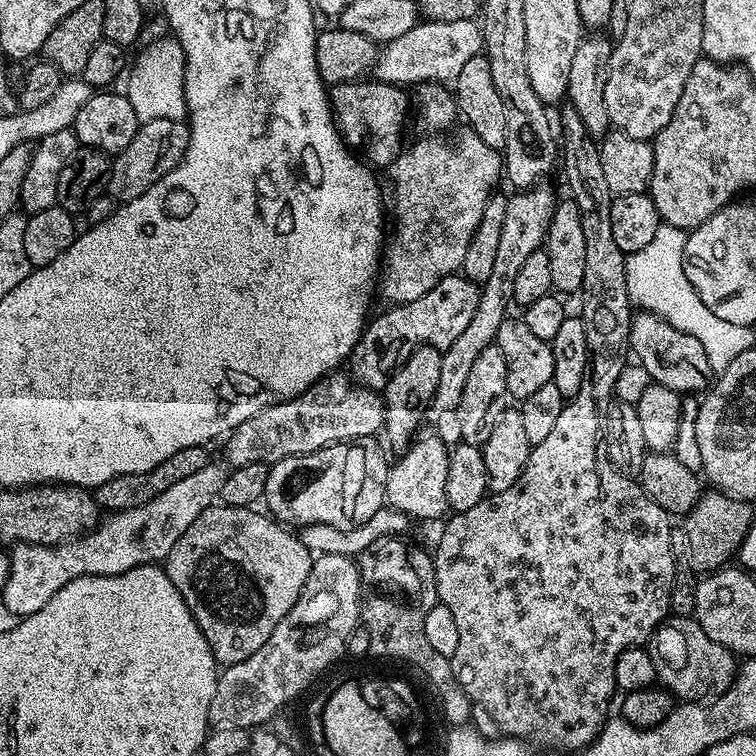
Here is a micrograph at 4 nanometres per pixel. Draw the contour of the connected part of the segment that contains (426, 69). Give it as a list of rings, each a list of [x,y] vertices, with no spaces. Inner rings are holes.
[[[476,20],[417,22],[410,30],[406,30],[406,34],[387,41],[379,49],[374,61],[374,76],[377,81],[393,86],[416,86],[421,82],[452,82],[462,70],[462,66],[466,66],[470,58],[481,55],[483,48],[484,34]]]

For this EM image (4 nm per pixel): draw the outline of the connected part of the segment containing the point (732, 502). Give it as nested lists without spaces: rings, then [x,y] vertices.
[[[708,490],[701,495],[700,500],[692,507],[688,515],[683,517],[682,528],[688,534],[692,570],[696,574],[707,574],[725,567],[728,560],[739,553],[742,542],[746,538],[746,530],[754,522],[753,505],[747,500],[739,500],[727,496],[725,492]]]

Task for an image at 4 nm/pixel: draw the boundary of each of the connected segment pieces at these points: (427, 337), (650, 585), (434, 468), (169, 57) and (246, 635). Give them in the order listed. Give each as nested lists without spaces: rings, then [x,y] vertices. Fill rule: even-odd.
[[[463,274],[442,278],[434,290],[414,298],[414,302],[389,307],[380,317],[369,319],[360,340],[352,347],[350,376],[359,387],[383,390],[389,374],[416,348],[427,346],[441,350],[454,346],[454,342],[466,330],[474,310],[478,306],[480,288]]]
[[[564,106],[559,109],[560,112],[560,128],[558,124],[558,136],[564,139],[564,176],[568,179],[568,188],[570,191],[570,199],[572,199],[578,206],[578,210],[582,214],[582,230],[586,237],[586,274],[582,278],[582,286],[578,293],[580,299],[580,309],[578,315],[583,320],[586,326],[586,346],[588,347],[588,374],[585,376],[582,386],[578,390],[578,394],[574,394],[565,403],[562,414],[558,414],[558,419],[550,430],[549,436],[542,442],[532,445],[532,453],[526,462],[526,466],[522,470],[520,480],[516,483],[516,487],[510,490],[502,490],[501,492],[492,492],[478,502],[478,506],[470,506],[470,510],[465,512],[457,512],[451,518],[452,521],[444,528],[444,533],[440,536],[440,541],[436,544],[436,556],[434,552],[434,567],[436,570],[436,594],[439,603],[444,604],[450,609],[450,614],[454,618],[454,623],[458,626],[458,650],[454,650],[454,654],[450,657],[453,668],[456,669],[456,681],[460,683],[460,687],[464,689],[464,693],[470,701],[470,716],[474,721],[474,727],[480,735],[492,738],[499,733],[501,737],[511,738],[519,742],[527,742],[529,740],[532,744],[537,744],[540,748],[549,748],[552,752],[572,752],[572,754],[579,753],[580,749],[587,748],[589,744],[595,740],[596,736],[604,727],[606,721],[609,719],[608,707],[612,704],[612,695],[617,695],[618,689],[616,686],[616,679],[614,678],[614,668],[618,662],[618,658],[628,648],[639,648],[649,643],[650,637],[655,632],[659,624],[663,624],[666,617],[669,615],[672,606],[672,584],[676,580],[676,560],[672,556],[672,534],[674,531],[673,521],[670,519],[666,510],[662,510],[662,506],[658,506],[652,500],[647,498],[640,498],[637,504],[628,504],[625,508],[619,508],[616,504],[611,504],[608,500],[603,500],[600,497],[600,472],[596,469],[596,459],[601,459],[602,456],[602,413],[613,403],[616,387],[618,386],[618,374],[622,374],[622,370],[630,363],[630,345],[628,343],[628,335],[632,329],[632,318],[634,315],[633,305],[628,299],[628,287],[626,286],[626,266],[624,265],[626,254],[618,246],[618,242],[614,242],[614,229],[610,222],[610,206],[612,205],[612,197],[614,193],[610,190],[610,186],[606,186],[606,174],[602,171],[602,158],[600,157],[599,143],[589,135],[586,126],[582,126],[582,118],[578,118],[578,110],[574,110],[571,106]]]
[[[423,436],[413,439],[410,447],[401,455],[405,456],[389,467],[384,491],[387,503],[405,512],[413,521],[436,520],[443,512],[449,511],[446,498],[449,445],[444,445],[436,436]]]
[[[167,34],[153,42],[136,56],[136,65],[127,73],[126,95],[134,114],[141,122],[154,118],[184,120],[188,116],[188,103],[184,93],[184,51],[175,35]]]
[[[219,502],[213,504],[190,522],[186,534],[174,542],[166,558],[168,577],[204,631],[206,642],[220,666],[237,664],[250,658],[254,650],[262,650],[266,638],[274,634],[274,626],[286,618],[298,598],[304,595],[306,578],[310,578],[314,553],[306,550],[291,527],[263,511],[256,511],[260,510],[255,507],[232,508]]]

